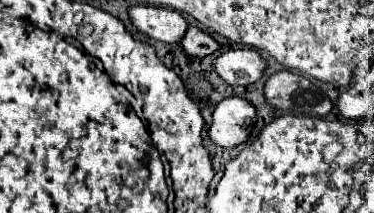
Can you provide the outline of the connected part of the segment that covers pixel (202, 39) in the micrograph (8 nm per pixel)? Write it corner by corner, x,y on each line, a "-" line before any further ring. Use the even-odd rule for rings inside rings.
190,27
186,31
186,37
182,39
182,47
192,57
208,57
220,49
220,45
198,27

